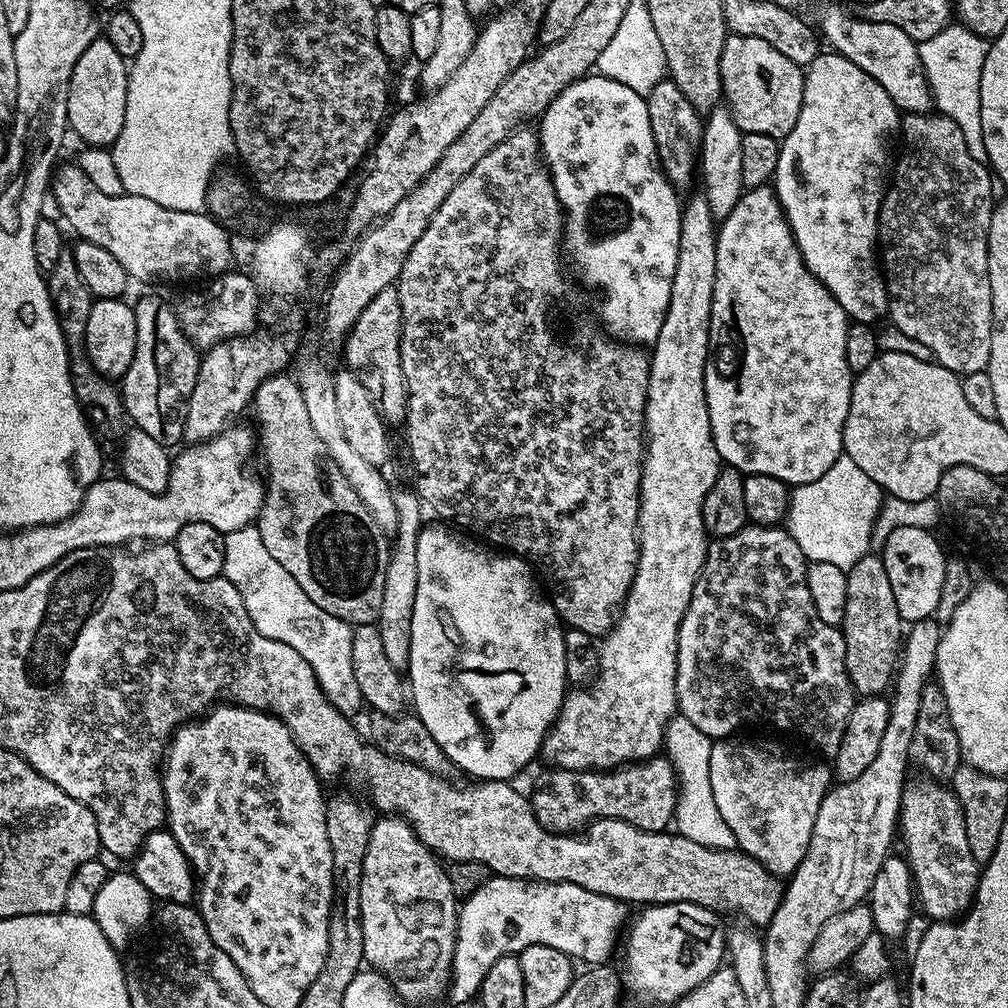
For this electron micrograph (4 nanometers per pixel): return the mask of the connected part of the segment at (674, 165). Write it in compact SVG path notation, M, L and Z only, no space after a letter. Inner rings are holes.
M665 78L650 90L646 97L650 110L650 130L654 130L654 146L660 159L660 168L664 177L676 190L688 188L694 180L694 161L697 159L697 151L694 142L699 141L702 131L701 113L686 102L686 94L678 90L678 86L671 78Z

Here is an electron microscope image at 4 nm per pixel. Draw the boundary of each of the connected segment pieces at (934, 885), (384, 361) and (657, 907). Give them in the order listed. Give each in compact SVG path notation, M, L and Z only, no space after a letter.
M919 774L907 781L900 799L898 832L904 835L903 855L912 868L914 896L932 922L952 922L965 915L976 899L978 862L966 842L964 811L951 787Z
M395 287L382 290L382 294L378 294L378 298L374 298L374 302L370 302L370 306L366 306L366 310L362 310L360 317L354 322L342 353L342 359L348 363L345 364L347 371L353 372L358 382L366 386L366 394L370 394L378 414L388 426L404 424L408 401L400 353L401 322L402 312Z
M649 904L637 912L640 913L631 917L622 940L623 987L627 991L629 988L640 1004L675 1005L721 967L726 956L721 917L713 909L697 904Z

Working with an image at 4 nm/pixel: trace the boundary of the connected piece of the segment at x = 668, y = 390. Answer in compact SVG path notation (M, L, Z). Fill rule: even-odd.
M696 194L689 200L683 201L680 210L680 237L678 238L678 266L674 270L674 282L670 282L670 306L666 310L666 318L662 322L662 330L658 330L656 343L650 348L650 363L648 366L648 397L646 398L646 410L644 411L644 431L646 443L644 446L644 462L640 469L640 509L638 510L638 539L640 541L640 557L636 559L636 573L632 579L632 585L628 596L612 625L612 629L599 641L600 670L596 673L594 683L590 690L584 686L576 686L565 695L560 714L557 716L552 728L546 734L542 749L543 759L549 760L549 765L566 770L615 770L625 764L649 760L657 755L664 747L664 731L666 726L677 715L676 706L676 643L678 642L678 630L682 618L686 614L686 606L690 606L692 591L696 585L696 579L700 577L700 571L704 565L704 559L708 553L710 537L704 529L702 518L702 506L704 496L710 494L710 486L714 486L714 478L718 478L722 467L722 461L718 450L714 446L714 438L710 430L710 410L706 406L706 386L704 385L704 367L708 361L708 331L710 330L710 310L714 298L714 278L716 277L716 233L718 222L710 214L710 206L703 194Z

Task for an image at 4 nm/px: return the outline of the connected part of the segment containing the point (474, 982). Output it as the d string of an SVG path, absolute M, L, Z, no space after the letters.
M493 875L478 890L463 897L459 905L447 999L456 1004L475 1001L486 970L498 958L517 955L526 946L554 946L554 950L562 950L573 961L585 960L588 966L607 965L629 920L630 908L624 901L582 890L577 884Z

